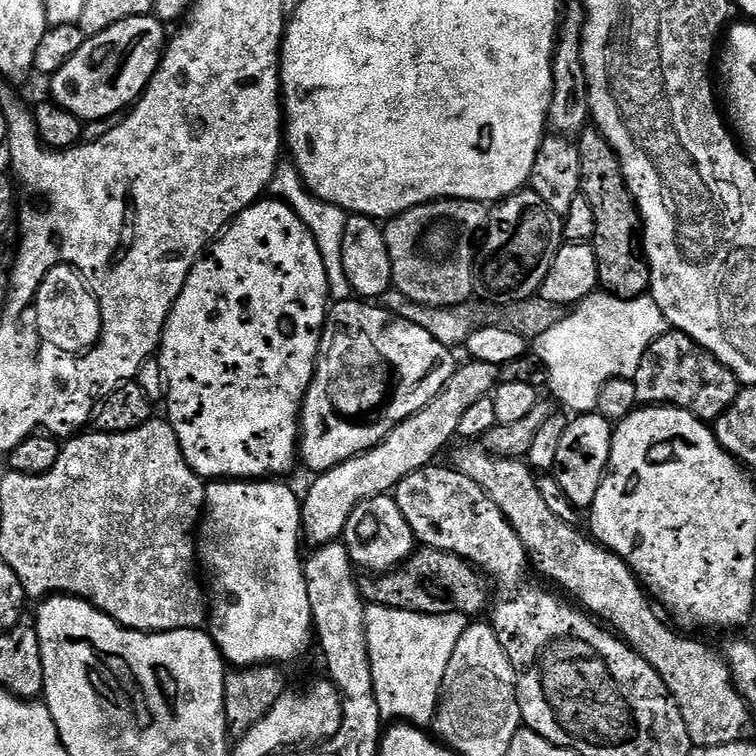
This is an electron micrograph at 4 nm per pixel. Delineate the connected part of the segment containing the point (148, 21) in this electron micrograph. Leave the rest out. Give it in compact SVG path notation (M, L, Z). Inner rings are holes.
M155 15L139 16L138 18L126 18L122 22L110 26L110 30L106 30L102 34L87 37L81 48L56 73L50 76L51 99L85 122L104 120L107 116L114 115L115 112L123 113L125 109L140 99L141 94L152 80L156 67L160 65L162 53L166 47L163 27L165 28L165 25Z

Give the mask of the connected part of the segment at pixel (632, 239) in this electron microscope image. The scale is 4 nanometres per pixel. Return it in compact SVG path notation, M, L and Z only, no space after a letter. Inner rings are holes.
M589 126L578 137L580 149L580 190L590 198L594 208L596 238L594 247L598 258L599 287L609 296L633 300L645 295L652 287L652 270L644 254L642 221L636 209L636 200L626 186L620 160L610 142L599 128Z

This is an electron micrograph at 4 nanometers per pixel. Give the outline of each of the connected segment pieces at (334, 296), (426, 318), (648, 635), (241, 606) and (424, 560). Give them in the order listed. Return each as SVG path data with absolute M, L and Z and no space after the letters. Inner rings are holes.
M281 162L276 167L276 177L272 180L270 192L275 199L282 200L291 206L294 214L298 214L298 218L302 218L302 222L308 227L312 237L316 239L316 244L320 247L320 253L326 266L331 299L336 302L353 299L354 293L346 278L346 270L342 270L342 238L346 230L349 213L345 212L343 208L320 200L309 188L305 188L299 170L291 162Z
M398 291L387 292L382 297L382 304L393 317L404 320L414 326L422 326L426 334L438 338L447 348L456 350L467 345L470 334L479 328L487 328L489 324L497 324L500 328L514 330L514 334L522 334L526 338L535 338L546 334L550 326L563 320L566 312L559 304L546 302L540 295L535 295L531 300L520 300L517 304L489 304L487 302L469 302L459 304L457 308L431 308L425 304L414 302Z
M480 446L460 447L464 448L453 454L451 467L466 474L470 482L478 482L494 506L502 510L510 526L514 526L518 538L522 538L535 571L537 568L546 579L553 580L557 589L565 588L569 597L577 596L572 598L595 617L605 616L615 635L643 660L650 662L662 682L666 682L668 695L678 706L693 745L697 748L713 748L741 743L747 737L744 735L754 720L754 714L736 689L728 661L723 655L717 649L715 652L707 648L700 640L691 640L688 637L691 635L681 634L675 627L667 628L656 617L649 593L632 575L627 562L597 544L595 539L587 535L584 537L579 527L562 522L558 514L550 511L550 506L546 506L542 494L536 489L537 477L533 469L523 459L501 460Z
M261 478L259 480L234 480L231 482L212 482L204 489L204 511L202 523L198 529L198 560L206 573L206 584L210 589L210 635L216 643L216 649L229 665L236 668L251 668L253 666L285 666L300 660L308 652L308 647L314 644L314 625L310 598L306 590L304 565L300 556L300 540L302 544L302 500L288 484L280 484L276 478Z
M427 546L417 547L403 566L387 574L365 575L359 585L360 595L368 604L394 610L410 610L431 616L462 614L476 618L479 612L487 613L490 608L489 581L477 569L453 552Z

